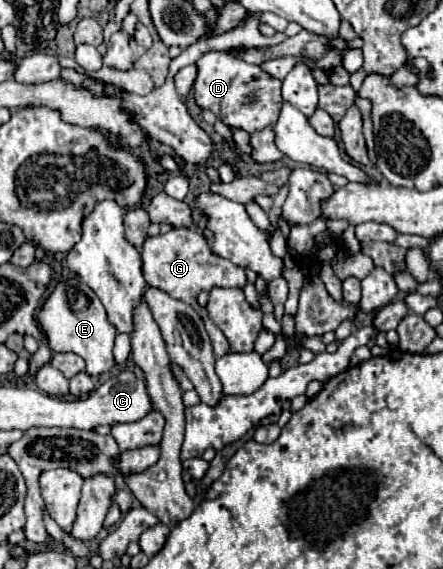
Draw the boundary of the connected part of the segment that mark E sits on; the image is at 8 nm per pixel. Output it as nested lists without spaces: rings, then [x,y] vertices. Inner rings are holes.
[[[78,278],[62,280],[56,284],[54,292],[44,302],[40,314],[38,314],[40,326],[48,338],[48,344],[54,352],[74,352],[86,362],[86,374],[92,378],[98,378],[114,368],[114,336],[116,328],[108,322],[104,306],[100,304],[100,298]]]

